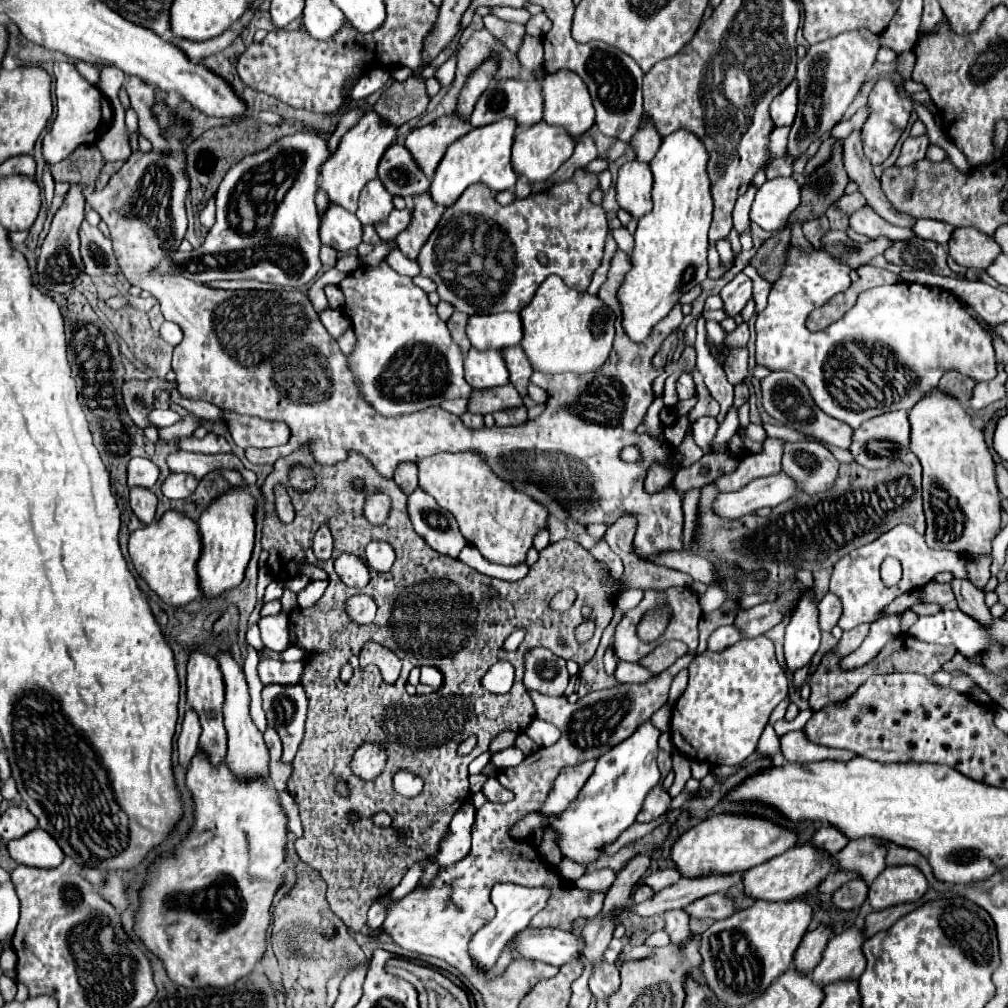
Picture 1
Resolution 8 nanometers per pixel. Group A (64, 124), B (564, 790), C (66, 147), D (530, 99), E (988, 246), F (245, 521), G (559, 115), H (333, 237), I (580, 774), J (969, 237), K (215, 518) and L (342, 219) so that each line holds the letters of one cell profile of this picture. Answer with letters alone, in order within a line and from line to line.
A C
B I
D
E J
F K
G
H L

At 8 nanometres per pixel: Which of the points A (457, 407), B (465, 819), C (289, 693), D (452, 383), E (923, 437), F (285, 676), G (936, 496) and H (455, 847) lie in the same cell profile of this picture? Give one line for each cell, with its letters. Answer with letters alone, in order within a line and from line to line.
A
B H
C
D
E G
F

